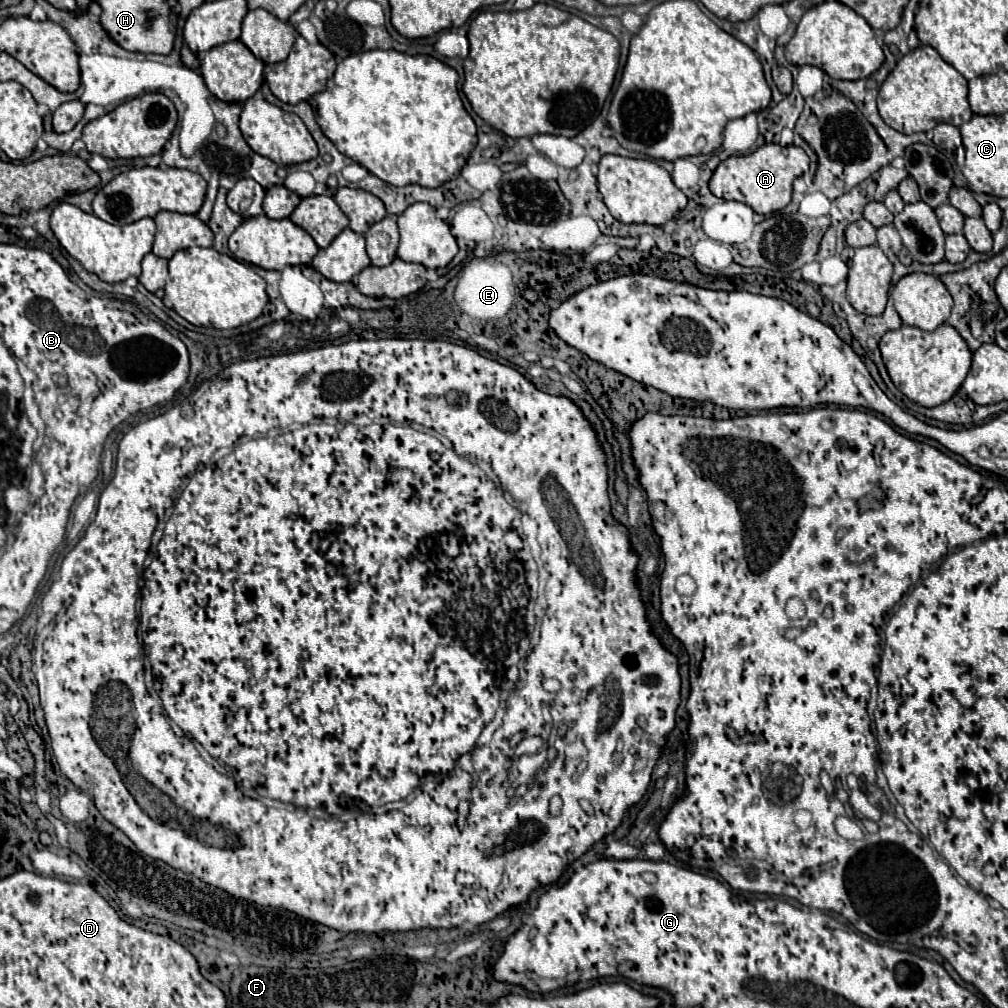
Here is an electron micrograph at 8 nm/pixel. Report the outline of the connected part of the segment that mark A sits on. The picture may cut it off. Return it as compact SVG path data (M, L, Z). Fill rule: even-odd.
M778 143L762 145L750 155L724 159L710 179L710 191L716 197L740 201L756 213L768 215L784 209L792 199L792 181L808 171L808 155L800 147L782 147Z

